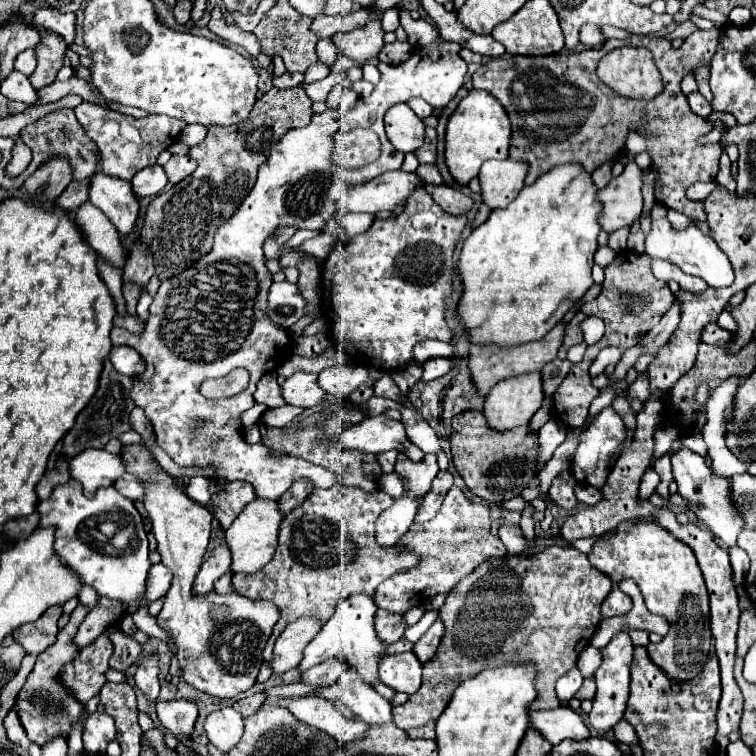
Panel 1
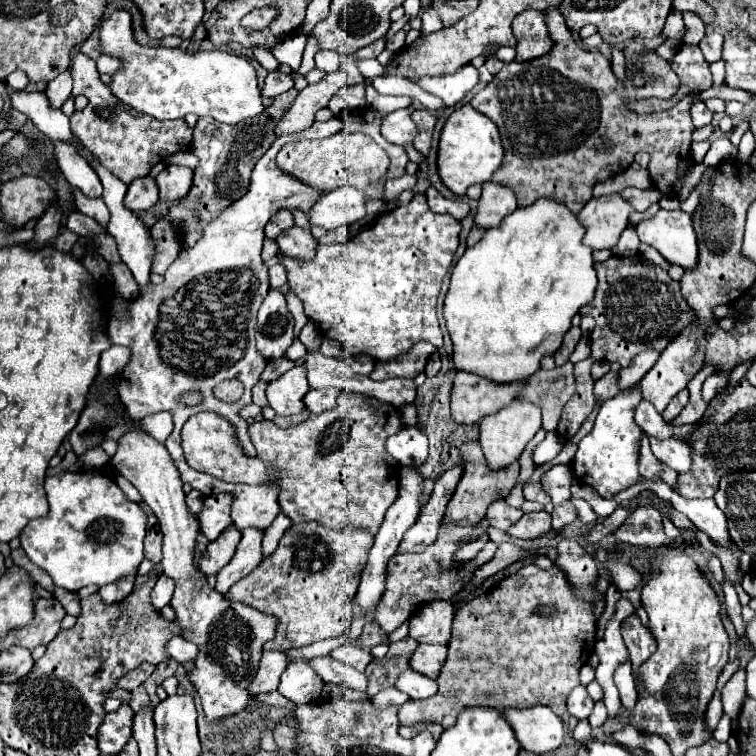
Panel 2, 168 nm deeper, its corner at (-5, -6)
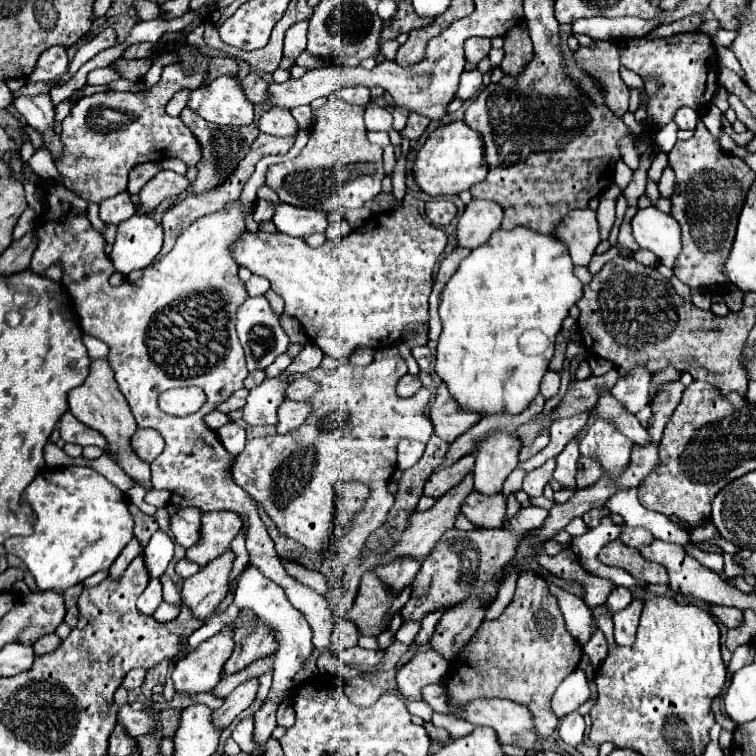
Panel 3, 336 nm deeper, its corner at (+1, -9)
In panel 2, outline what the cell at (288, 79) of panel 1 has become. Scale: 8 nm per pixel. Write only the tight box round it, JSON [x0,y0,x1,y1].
[262,72,294,98]

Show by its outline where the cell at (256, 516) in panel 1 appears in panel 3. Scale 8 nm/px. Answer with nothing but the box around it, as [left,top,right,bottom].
[180,551,236,621]

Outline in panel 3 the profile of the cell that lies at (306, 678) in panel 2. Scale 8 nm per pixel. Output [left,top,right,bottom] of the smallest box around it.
[254,701,276,755]

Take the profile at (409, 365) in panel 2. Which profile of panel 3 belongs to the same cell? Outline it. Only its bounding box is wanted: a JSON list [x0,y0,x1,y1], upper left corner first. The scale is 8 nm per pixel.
[234,345,432,565]

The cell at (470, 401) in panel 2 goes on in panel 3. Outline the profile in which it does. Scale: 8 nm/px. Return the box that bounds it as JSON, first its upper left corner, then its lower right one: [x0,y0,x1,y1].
[430,385,480,443]

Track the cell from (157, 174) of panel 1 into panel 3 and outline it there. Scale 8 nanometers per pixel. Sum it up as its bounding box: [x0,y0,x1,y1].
[98,191,136,223]

